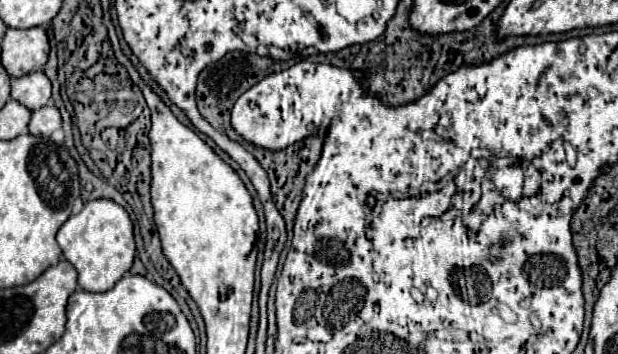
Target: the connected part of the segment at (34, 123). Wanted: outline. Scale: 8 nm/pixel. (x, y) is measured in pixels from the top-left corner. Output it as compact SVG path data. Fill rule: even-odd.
M53 103L33 111L29 121L29 133L37 137L49 137L59 127L61 127L61 113Z

